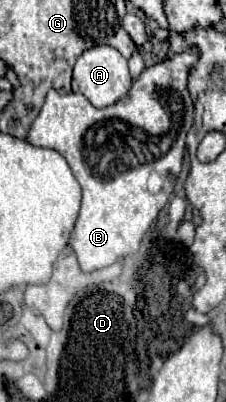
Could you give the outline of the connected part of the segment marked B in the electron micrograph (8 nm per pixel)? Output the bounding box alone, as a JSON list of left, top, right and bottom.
[27,47,197,271]

